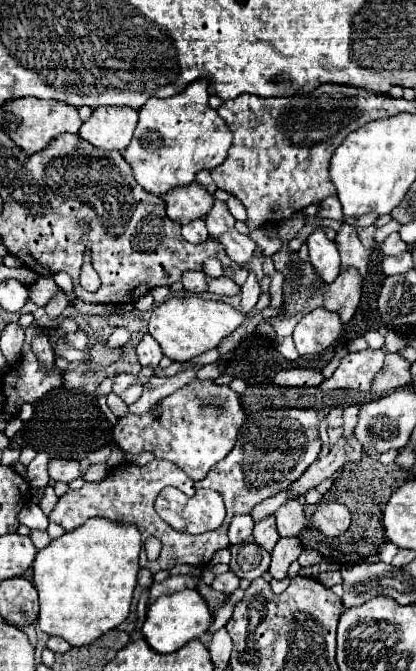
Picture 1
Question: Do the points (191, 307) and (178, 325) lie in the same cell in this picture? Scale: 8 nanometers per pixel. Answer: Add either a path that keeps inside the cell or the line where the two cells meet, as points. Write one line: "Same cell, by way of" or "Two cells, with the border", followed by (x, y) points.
Same cell, by way of (185, 316)

